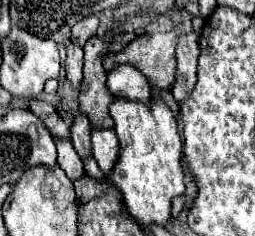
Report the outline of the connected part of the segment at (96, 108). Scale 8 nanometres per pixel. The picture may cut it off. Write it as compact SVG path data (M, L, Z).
M92 38L84 46L84 80L78 90L78 108L84 112L96 128L114 128L114 122L108 114L108 106L112 102L112 94L106 88L106 70L102 68L102 58L106 54L106 42L100 38Z

